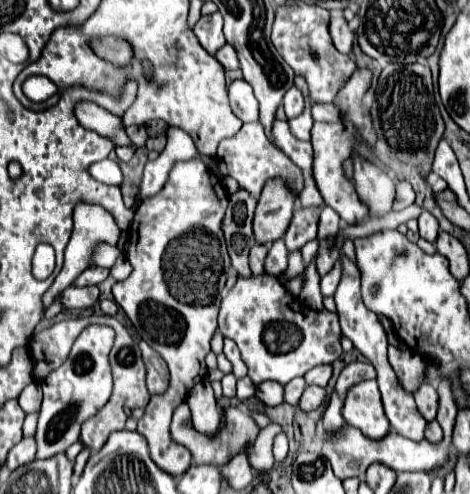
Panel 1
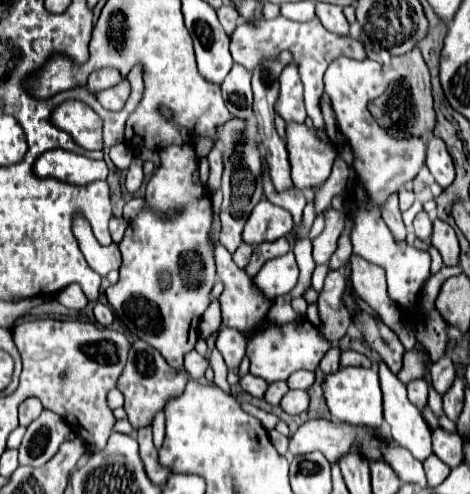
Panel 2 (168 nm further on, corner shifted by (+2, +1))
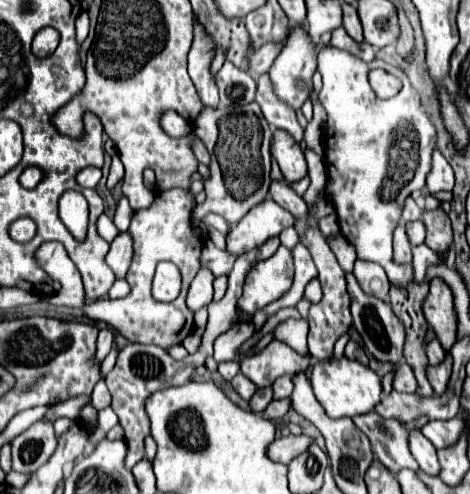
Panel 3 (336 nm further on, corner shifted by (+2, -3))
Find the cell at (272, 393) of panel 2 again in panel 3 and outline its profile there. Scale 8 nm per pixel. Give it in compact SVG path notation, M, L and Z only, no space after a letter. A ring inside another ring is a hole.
M259 388L259 390L251 396L251 400L249 400L251 412L263 412L271 400L273 400L271 388Z

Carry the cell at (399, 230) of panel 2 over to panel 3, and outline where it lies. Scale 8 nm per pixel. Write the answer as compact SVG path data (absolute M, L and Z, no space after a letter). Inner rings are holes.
M397 226L395 236L393 236L393 258L397 264L409 264L411 262L411 244L407 240L405 228Z

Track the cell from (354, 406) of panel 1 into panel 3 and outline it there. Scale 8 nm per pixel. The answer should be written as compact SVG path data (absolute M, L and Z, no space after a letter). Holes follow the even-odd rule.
M327 358L323 362L317 362L311 366L311 386L313 394L319 400L319 404L325 408L325 412L331 418L343 418L343 416L357 416L367 414L375 408L375 404L381 398L381 378L361 362L349 360L349 358Z

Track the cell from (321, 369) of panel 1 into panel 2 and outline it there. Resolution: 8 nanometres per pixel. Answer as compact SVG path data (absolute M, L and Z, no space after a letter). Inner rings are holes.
M299 370L291 374L287 380L289 388L301 388L301 390L307 390L313 382L315 382L315 372L309 372L309 370Z

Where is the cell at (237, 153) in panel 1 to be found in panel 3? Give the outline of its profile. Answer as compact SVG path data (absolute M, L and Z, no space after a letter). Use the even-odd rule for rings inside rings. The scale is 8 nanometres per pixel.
M309 228L307 234L301 238L301 242L309 248L311 256L313 256L313 262L317 266L317 278L321 280L321 286L323 286L323 298L321 302L313 304L309 308L309 316L307 316L307 322L309 322L309 352L311 356L315 356L317 360L325 360L333 354L333 344L335 340L345 334L351 326L351 312L349 312L349 294L347 294L347 286L345 286L345 274L341 270L341 266L337 264L335 260L335 254L331 252L331 248L327 246L323 234L317 230L317 228Z

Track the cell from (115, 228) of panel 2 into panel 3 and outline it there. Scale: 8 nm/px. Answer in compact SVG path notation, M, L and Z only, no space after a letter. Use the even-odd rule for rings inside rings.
M101 214L99 220L97 220L97 234L99 234L103 240L111 242L111 240L119 234L119 230L115 228L115 224L113 224L111 218L107 218L105 214Z

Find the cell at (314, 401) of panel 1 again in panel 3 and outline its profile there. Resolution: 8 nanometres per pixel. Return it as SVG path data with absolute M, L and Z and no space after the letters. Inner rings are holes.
M273 400L265 410L263 410L263 418L267 418L267 420L281 420L285 414L287 414L287 410L291 408L291 404L289 404L289 400Z

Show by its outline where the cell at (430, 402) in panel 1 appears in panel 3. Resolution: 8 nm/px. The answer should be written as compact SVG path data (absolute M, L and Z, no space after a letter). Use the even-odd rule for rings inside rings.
M403 360L399 362L399 366L395 366L395 376L393 376L393 390L397 392L409 392L413 394L417 388L417 380L413 376L411 366Z

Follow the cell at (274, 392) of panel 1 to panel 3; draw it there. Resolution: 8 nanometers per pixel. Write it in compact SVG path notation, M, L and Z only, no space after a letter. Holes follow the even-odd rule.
M241 372L231 380L231 386L235 388L235 392L237 392L243 400L249 400L249 398L255 394L255 390L257 390L257 386L255 386L249 378L245 378Z

